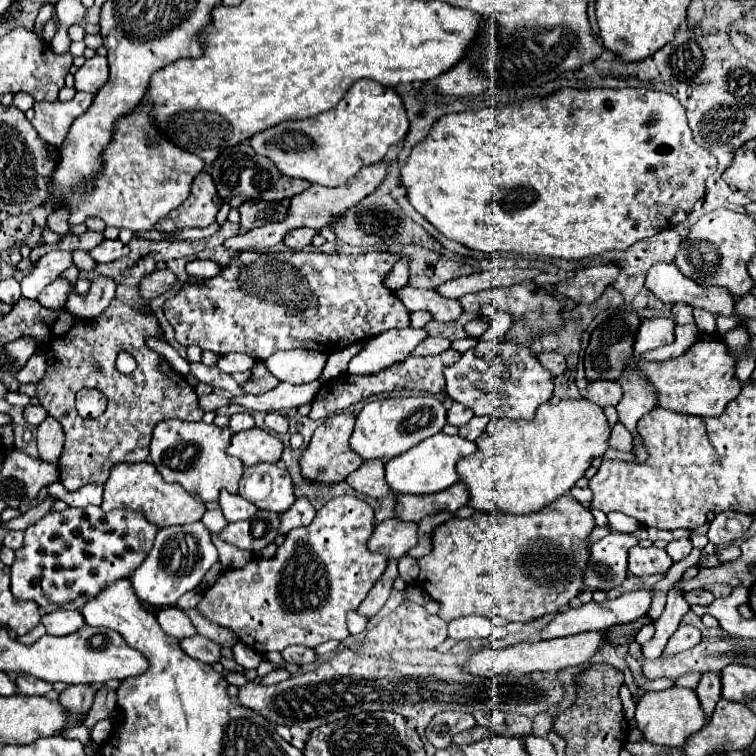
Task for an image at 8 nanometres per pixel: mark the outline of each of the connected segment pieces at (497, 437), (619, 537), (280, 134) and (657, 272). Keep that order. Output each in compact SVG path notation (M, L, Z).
M562 399L562 401L548 401L538 407L534 421L522 419L508 419L500 417L490 421L482 437L476 441L478 451L468 455L456 465L462 481L470 491L470 505L476 511L504 511L514 515L524 515L538 511L552 503L556 497L566 495L578 479L584 477L586 469L592 465L592 459L602 457L608 451L612 427L596 403L588 403L588 399Z
M610 533L604 539L596 541L590 551L590 561L584 571L584 581L588 589L610 591L618 587L626 575L626 561L630 547L638 545L638 537L626 533Z
M360 79L346 91L336 107L308 119L278 123L276 127L252 135L248 143L258 155L272 159L286 177L338 187L362 167L368 167L368 163L380 163L388 149L402 141L406 133L408 117L398 93L372 79Z
M656 263L646 275L646 287L664 303L686 303L690 307L730 317L734 313L734 295L726 287L704 287L680 273L672 263Z

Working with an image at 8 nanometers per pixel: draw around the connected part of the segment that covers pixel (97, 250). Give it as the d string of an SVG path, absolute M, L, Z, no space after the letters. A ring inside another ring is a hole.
M104 239L98 247L94 247L88 253L96 263L110 263L128 255L128 245L122 243L120 239Z

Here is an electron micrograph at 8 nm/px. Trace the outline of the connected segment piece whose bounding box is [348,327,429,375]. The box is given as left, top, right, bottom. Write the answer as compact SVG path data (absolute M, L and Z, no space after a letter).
M412 327L384 331L384 335L376 335L376 337L368 339L368 341L364 343L362 351L350 359L348 373L352 373L352 375L380 373L380 371L384 371L384 369L388 369L388 367L392 367L392 365L404 361L406 357L410 356L413 349L428 336L428 333L424 329L414 329Z

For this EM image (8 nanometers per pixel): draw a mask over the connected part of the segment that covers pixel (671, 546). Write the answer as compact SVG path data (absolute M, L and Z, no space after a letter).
M676 539L676 541L670 541L670 543L668 543L666 551L668 551L668 555L672 557L672 561L678 563L680 559L684 559L684 557L690 555L692 543L690 543L690 539Z

